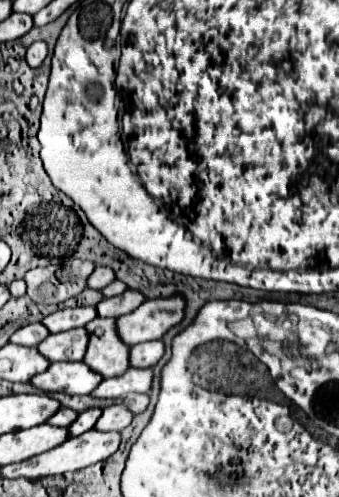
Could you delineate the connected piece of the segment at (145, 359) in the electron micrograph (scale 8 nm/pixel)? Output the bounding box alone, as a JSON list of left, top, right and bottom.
[130,340,164,368]

